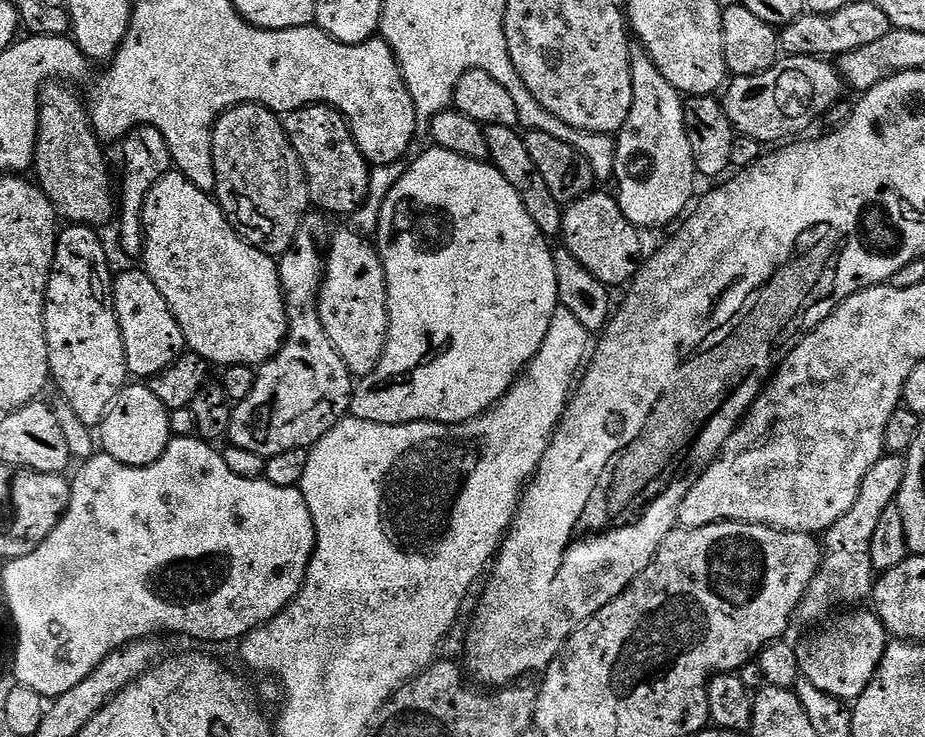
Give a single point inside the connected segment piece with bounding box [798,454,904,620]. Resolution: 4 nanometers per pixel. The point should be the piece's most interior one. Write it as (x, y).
(846, 576)

